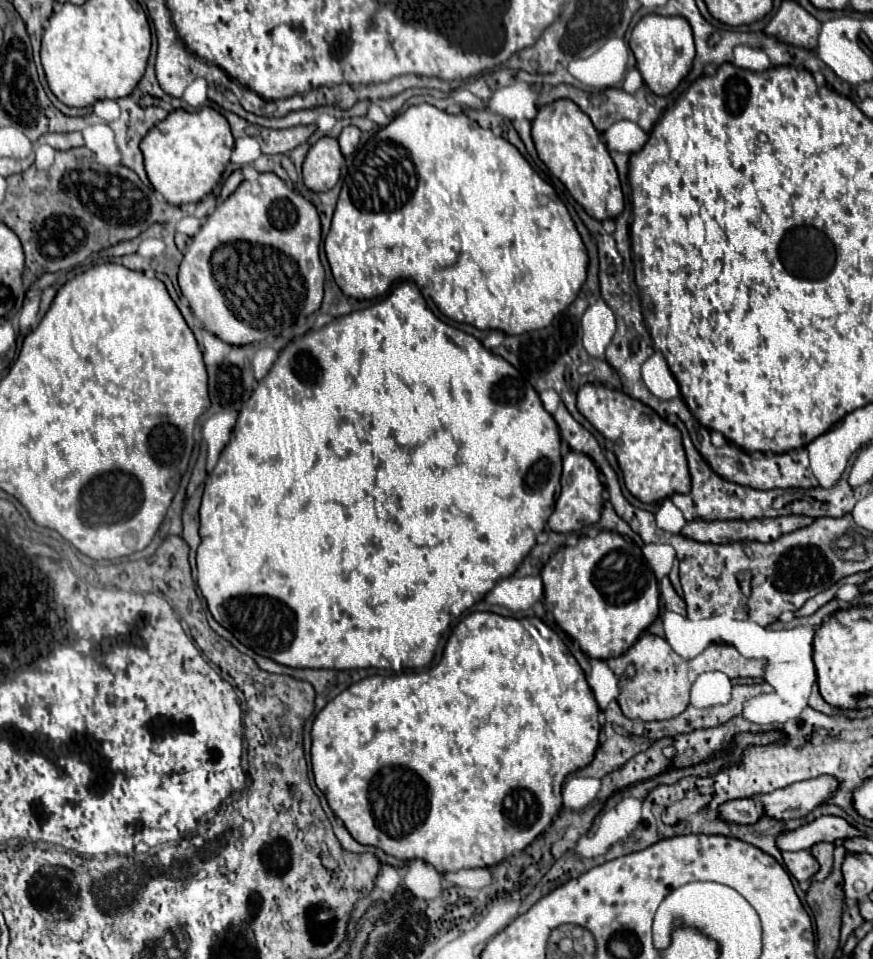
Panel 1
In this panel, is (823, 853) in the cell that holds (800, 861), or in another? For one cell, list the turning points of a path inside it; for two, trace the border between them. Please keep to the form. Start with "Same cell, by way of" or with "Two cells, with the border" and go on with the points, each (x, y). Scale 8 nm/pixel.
Two cells, with the border (809, 850), (810, 854), (812, 854), (812, 856), (818, 861), (819, 864), (819, 870), (813, 875), (813, 877), (811, 877), (811, 881)

